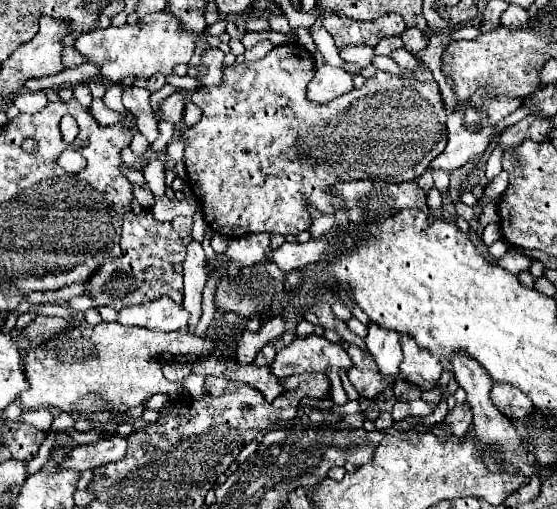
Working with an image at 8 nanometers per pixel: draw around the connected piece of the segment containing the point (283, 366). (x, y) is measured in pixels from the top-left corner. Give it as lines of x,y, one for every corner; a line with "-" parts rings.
313,334
313,336
309,336
309,338
303,338
303,340
299,340
299,338
295,338
289,346
285,346
283,350
279,350
277,352
277,356
275,356
275,362
271,364
271,374
275,374
277,378
285,378
285,376
293,376
293,374
303,374
303,372
307,372
307,370
313,370
313,372
329,372
331,370
331,374
327,374
329,378
331,378
331,382
333,382
333,404
335,406
343,406
347,401
347,395
343,390
342,383
339,382
339,368
349,368
351,366
351,358
349,358
349,354
345,352
345,348
343,346
339,346
339,344
333,344
333,342
329,342
327,338
323,338
323,336
317,336
317,334

